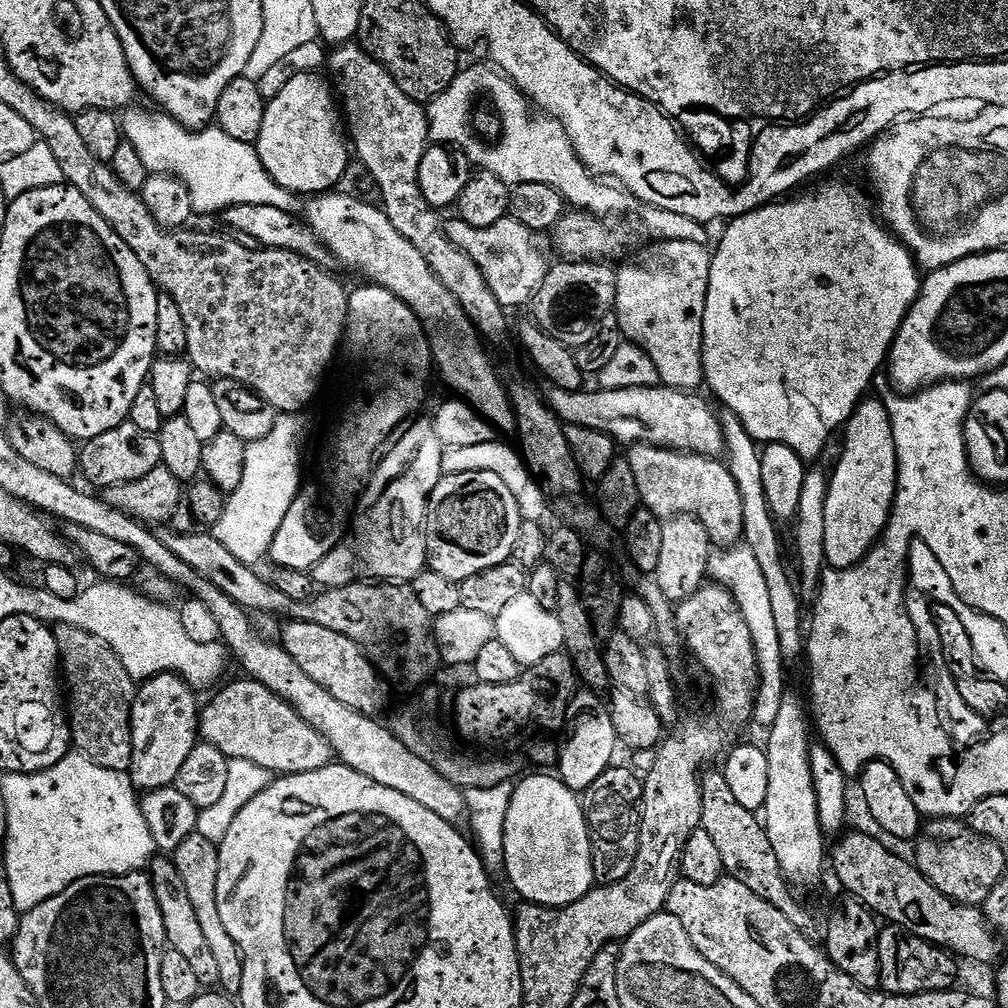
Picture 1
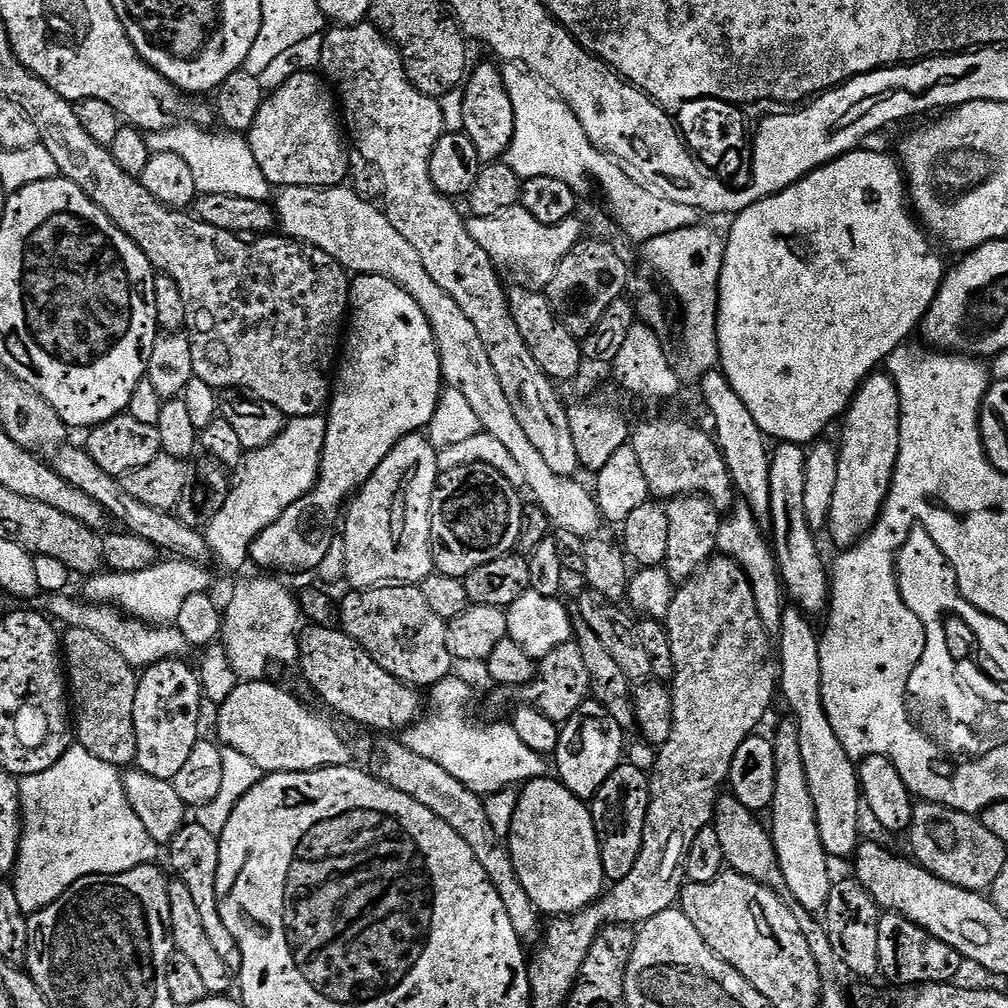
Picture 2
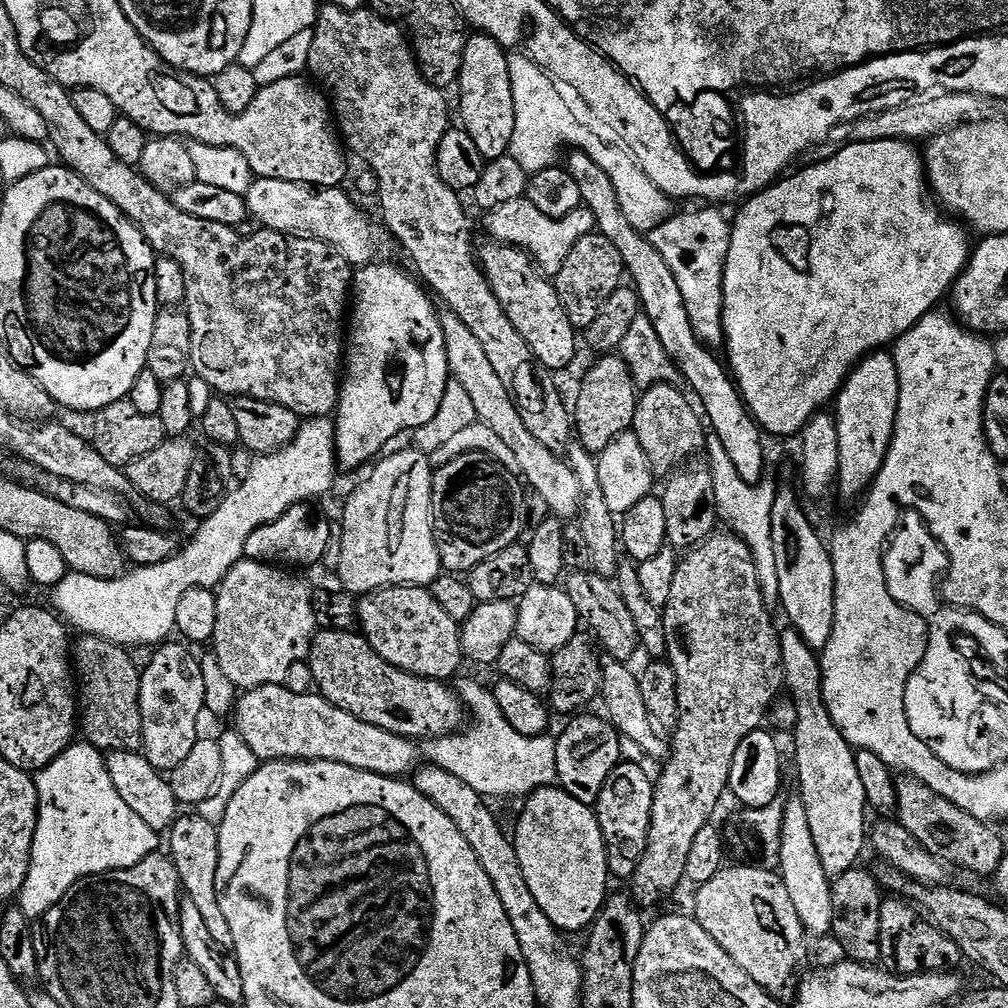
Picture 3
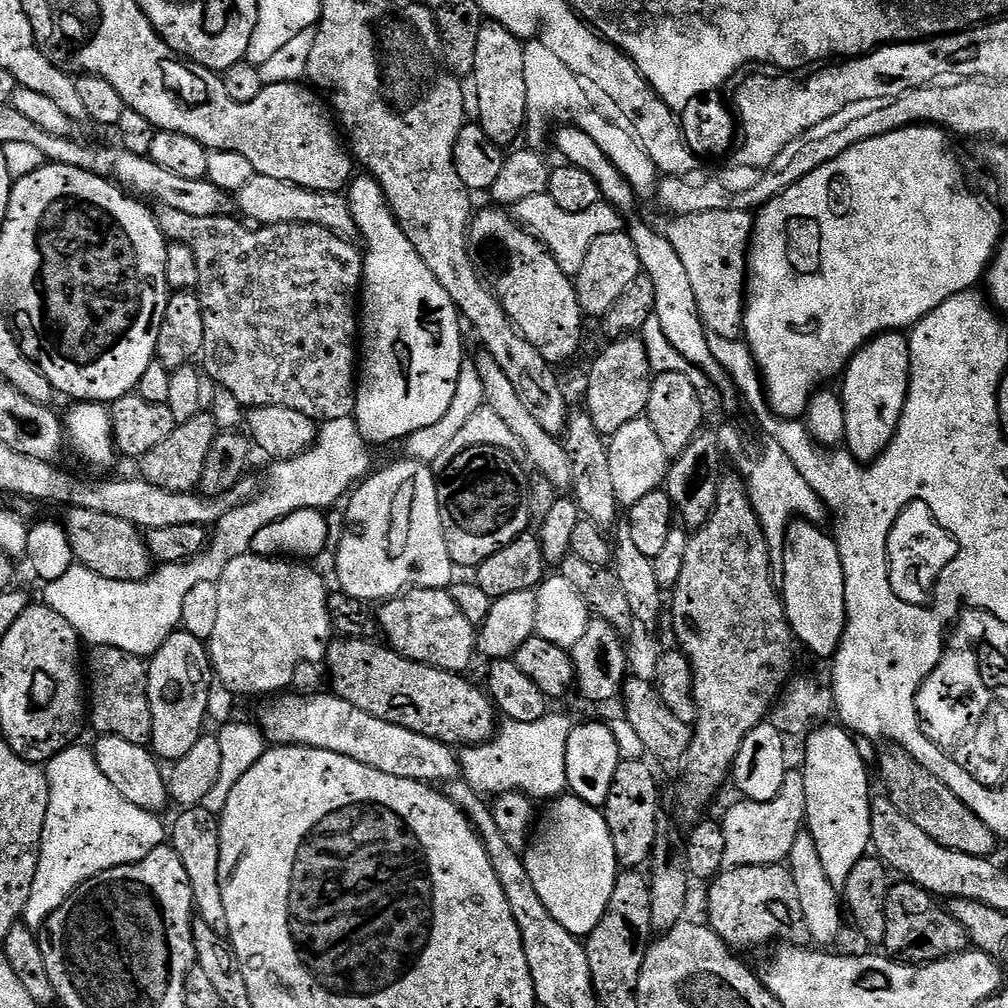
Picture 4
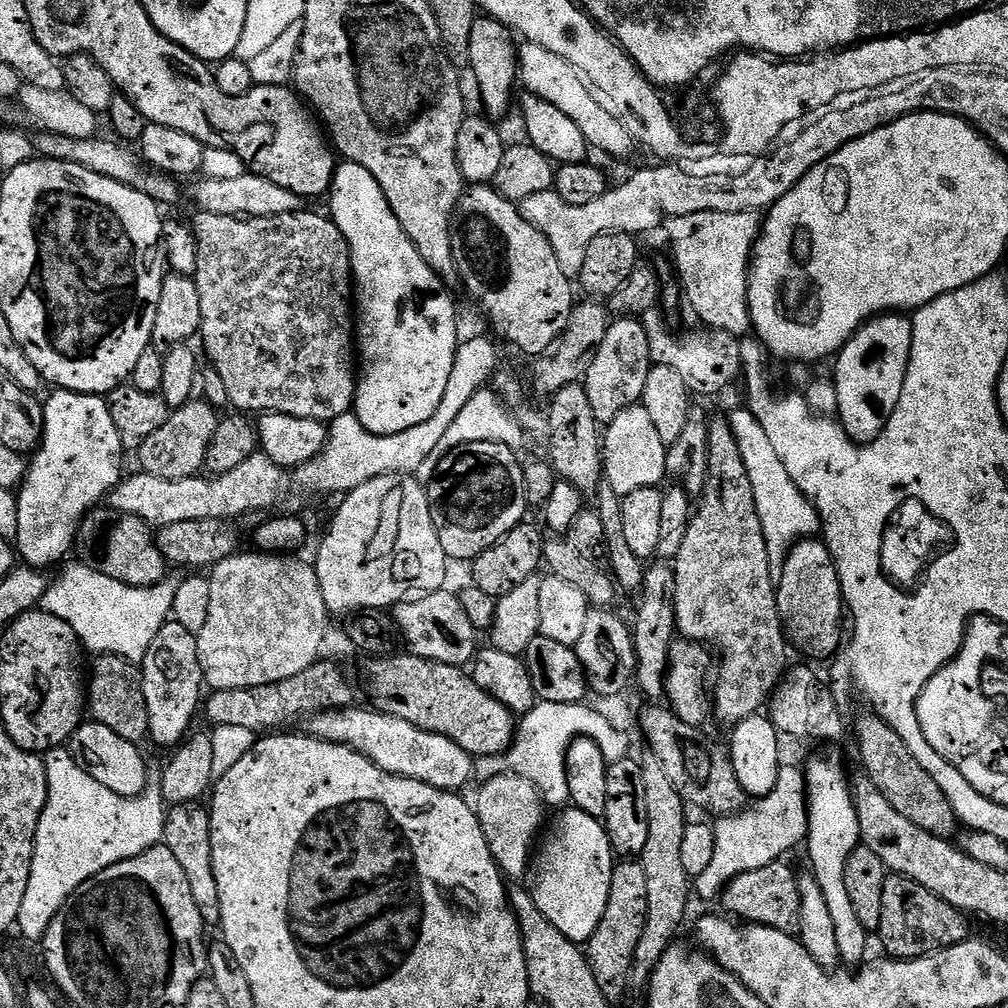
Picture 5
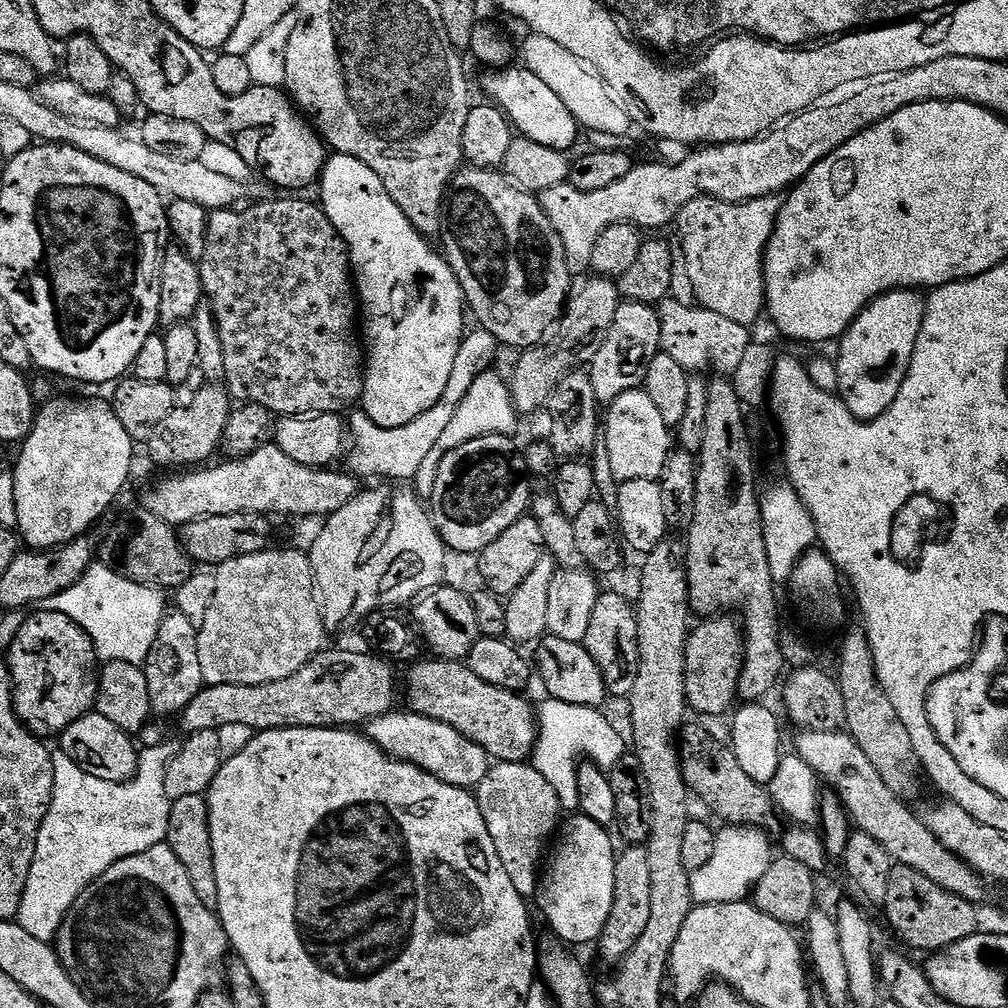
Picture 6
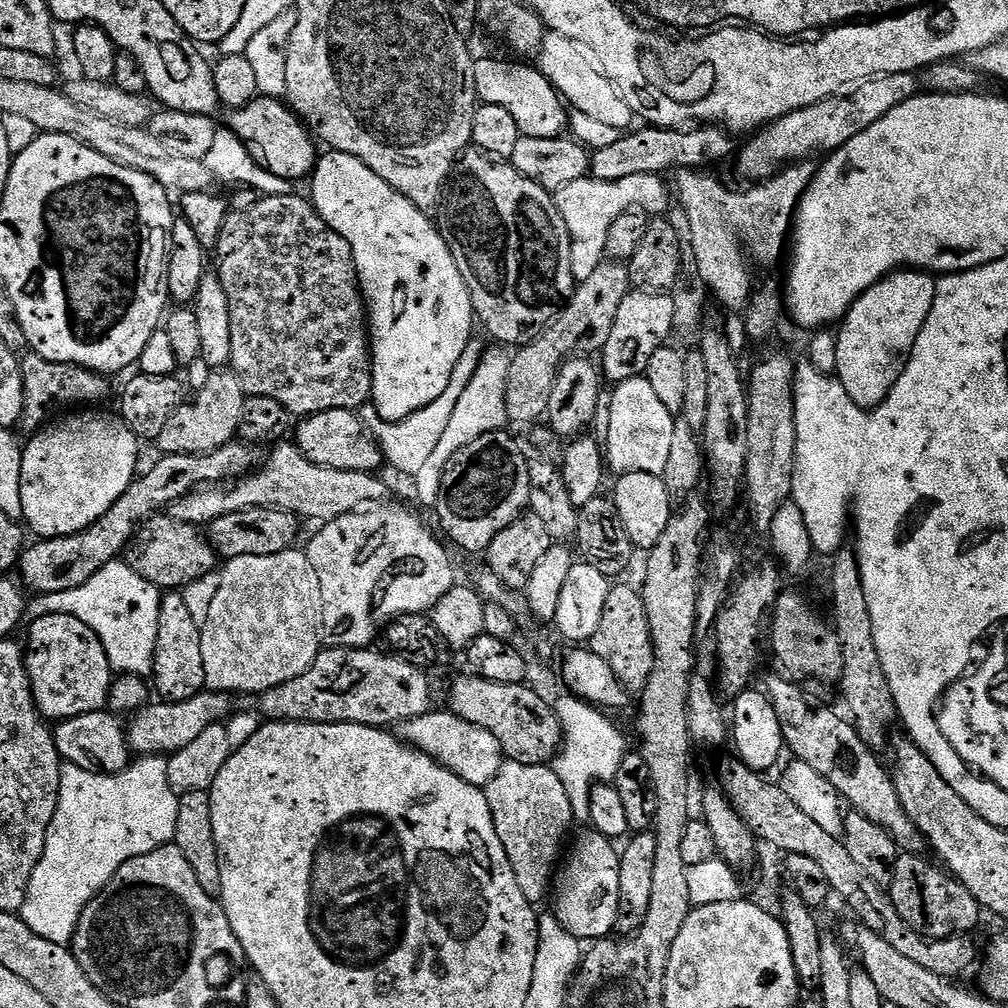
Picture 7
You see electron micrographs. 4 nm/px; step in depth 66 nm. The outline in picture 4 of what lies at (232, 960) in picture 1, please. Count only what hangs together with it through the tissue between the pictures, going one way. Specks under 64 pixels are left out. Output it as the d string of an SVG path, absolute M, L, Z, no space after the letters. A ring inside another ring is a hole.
M202 806L185 808L179 814L181 816L170 824L170 843L178 858L182 858L182 866L186 866L195 911L199 919L205 920L219 936L227 937L226 910L222 907L222 890L218 874L220 826L217 817Z

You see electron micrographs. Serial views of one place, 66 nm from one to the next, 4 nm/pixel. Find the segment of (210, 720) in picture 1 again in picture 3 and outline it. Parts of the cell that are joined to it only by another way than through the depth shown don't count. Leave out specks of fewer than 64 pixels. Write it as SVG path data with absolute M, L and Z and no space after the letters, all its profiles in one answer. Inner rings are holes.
M271 684L270 686L249 688L237 699L234 709L234 719L236 718L234 731L242 738L242 742L246 742L246 746L250 746L250 750L254 750L257 761L325 760L326 762L342 762L342 766L354 766L358 770L376 772L380 776L393 778L407 777L421 763L422 752L415 739L390 734L390 730L382 730L378 726L370 726L370 722L362 722L358 718L354 718L354 714L346 714L346 710L334 706L325 696L309 692L291 692L284 684Z

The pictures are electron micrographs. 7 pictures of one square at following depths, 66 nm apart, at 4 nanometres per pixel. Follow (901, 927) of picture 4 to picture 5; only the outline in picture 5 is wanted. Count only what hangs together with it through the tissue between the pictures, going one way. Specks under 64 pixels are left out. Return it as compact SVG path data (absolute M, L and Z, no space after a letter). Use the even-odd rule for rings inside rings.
M890 874L882 886L882 922L878 929L880 940L889 957L913 960L950 946L958 946L969 939L969 917L950 902L938 898L926 886L918 886L905 876Z

